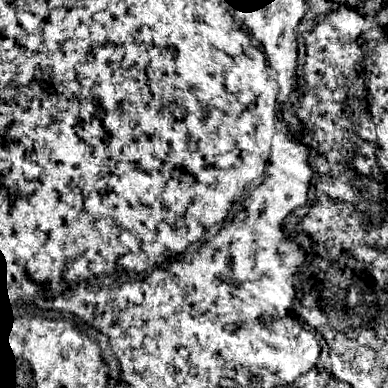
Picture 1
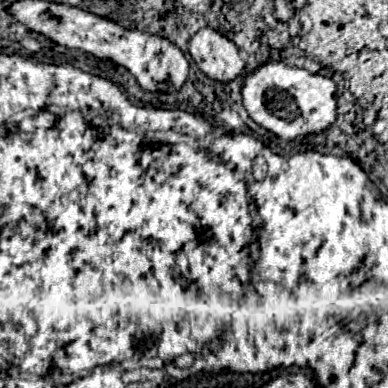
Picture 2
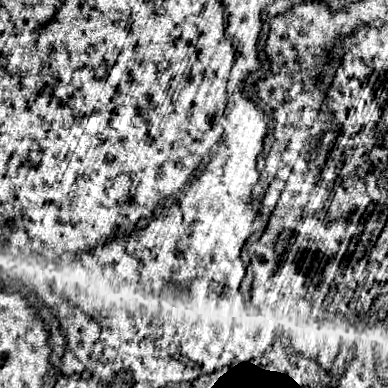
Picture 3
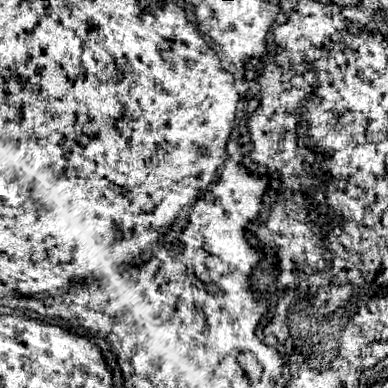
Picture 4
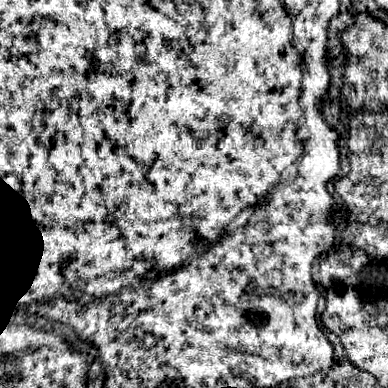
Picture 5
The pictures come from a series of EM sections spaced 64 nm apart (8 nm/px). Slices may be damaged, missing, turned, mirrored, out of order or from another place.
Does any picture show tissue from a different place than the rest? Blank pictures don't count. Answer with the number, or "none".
2

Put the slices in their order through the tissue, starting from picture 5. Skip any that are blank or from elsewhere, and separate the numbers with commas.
5, 3, 1, 4

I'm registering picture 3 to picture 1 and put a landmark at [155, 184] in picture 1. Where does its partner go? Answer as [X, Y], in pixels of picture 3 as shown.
[101, 155]

